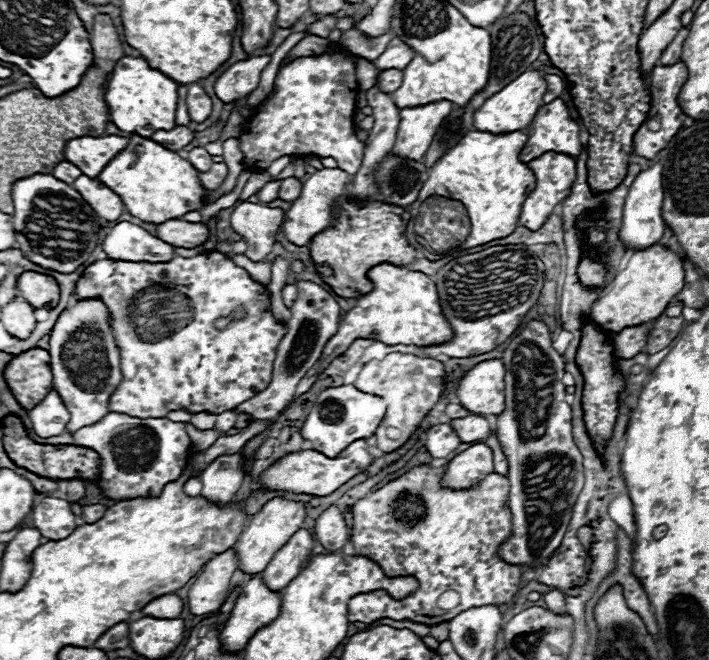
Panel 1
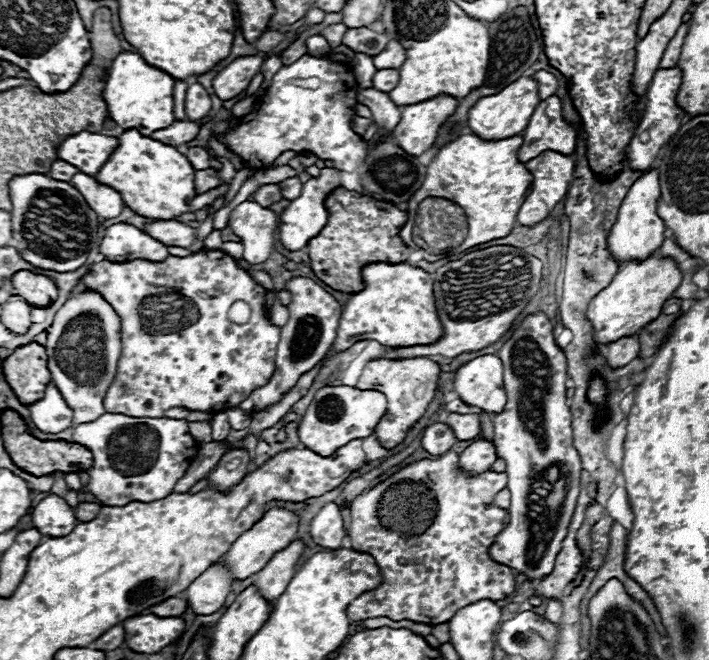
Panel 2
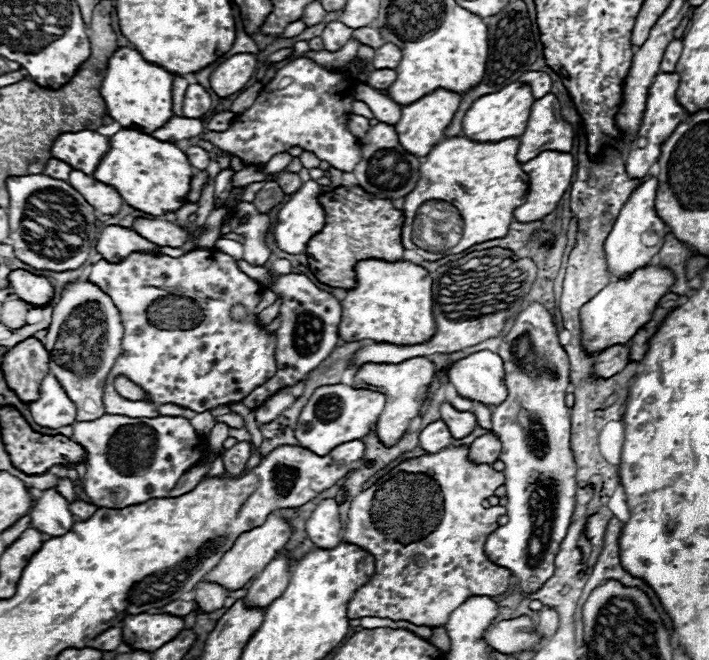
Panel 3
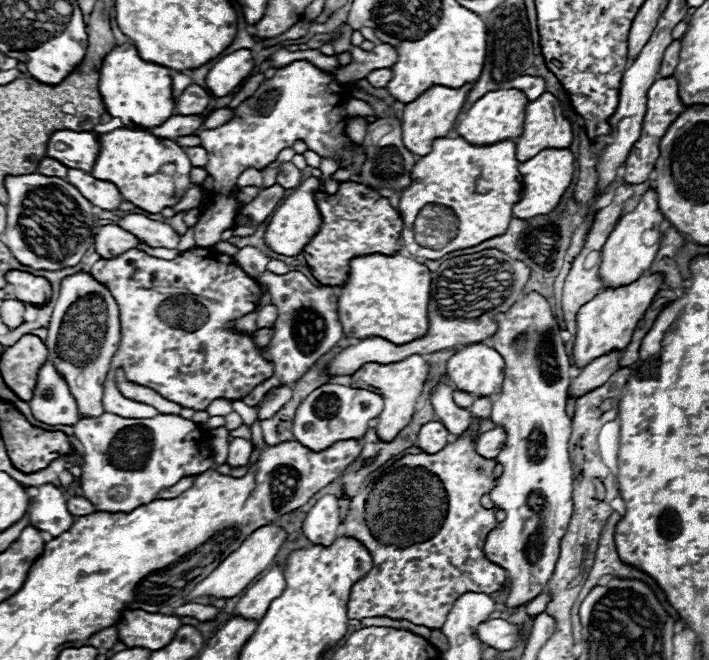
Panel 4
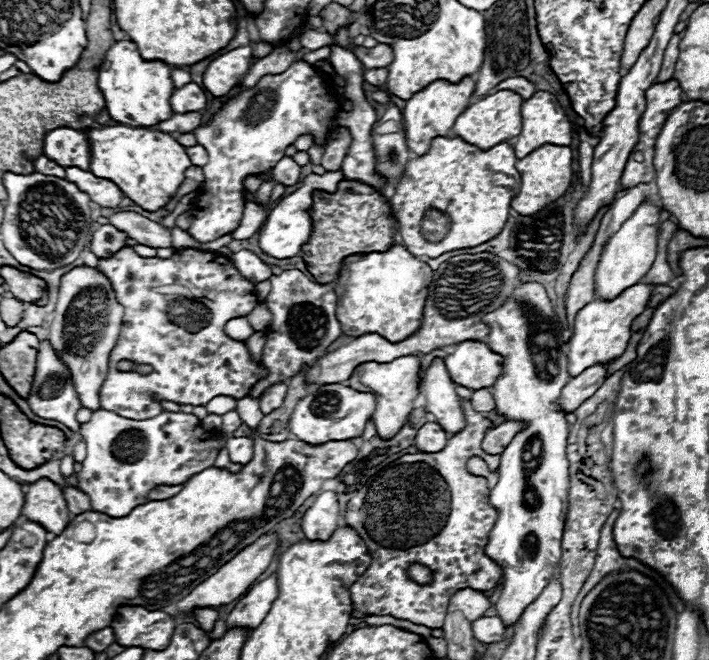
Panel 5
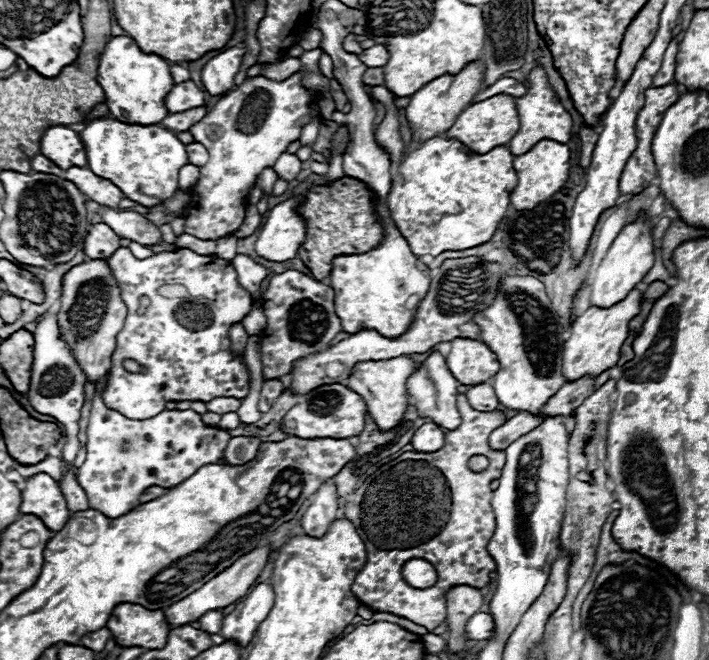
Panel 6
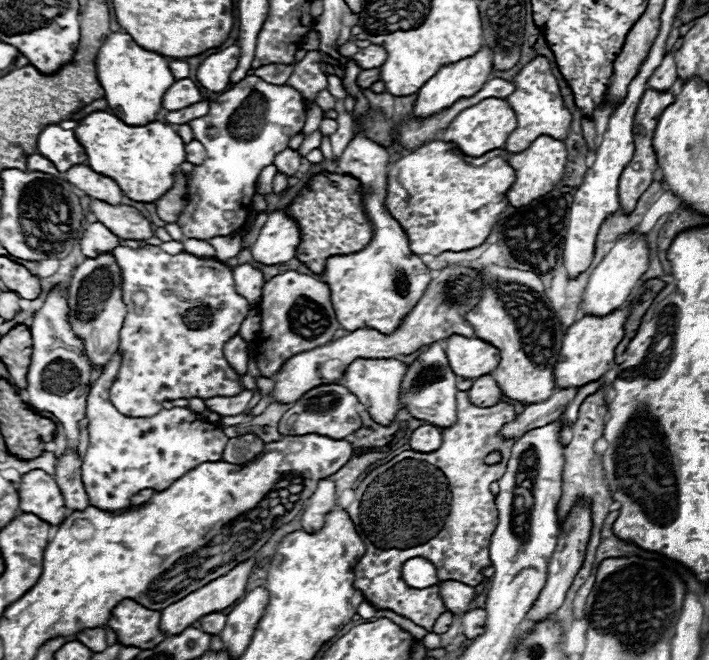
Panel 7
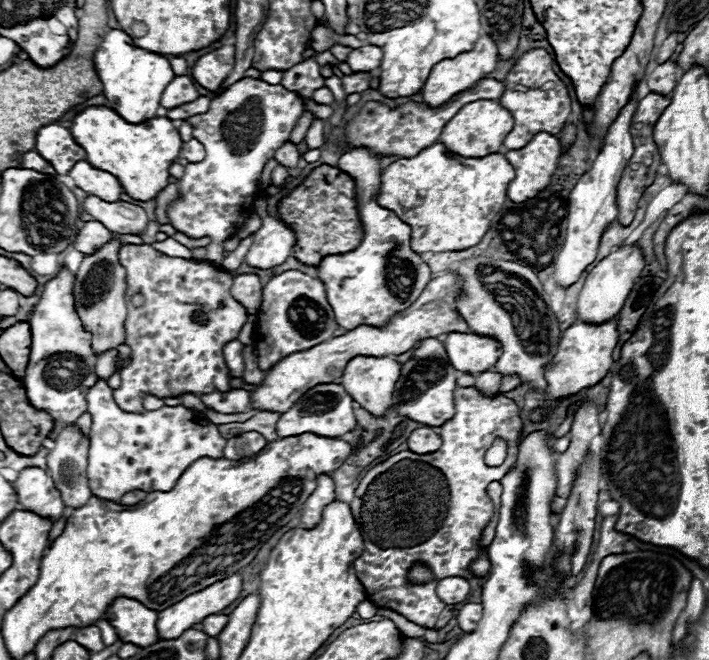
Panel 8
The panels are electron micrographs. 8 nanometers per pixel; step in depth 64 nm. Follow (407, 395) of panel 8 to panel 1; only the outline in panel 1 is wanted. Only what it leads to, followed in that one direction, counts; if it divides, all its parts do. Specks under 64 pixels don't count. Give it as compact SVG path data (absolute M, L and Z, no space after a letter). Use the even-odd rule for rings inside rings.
M472 414L470 418L452 420L452 428L456 430L456 434L460 434L460 440L468 442L468 444L484 442L492 432L490 422L482 416L476 416L476 414Z

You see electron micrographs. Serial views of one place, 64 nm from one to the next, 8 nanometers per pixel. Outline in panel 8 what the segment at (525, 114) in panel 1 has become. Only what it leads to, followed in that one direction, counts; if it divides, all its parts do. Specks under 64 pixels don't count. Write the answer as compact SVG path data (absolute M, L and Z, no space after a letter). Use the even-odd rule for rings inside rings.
M478 100L478 102L470 102L468 106L464 106L448 122L448 126L444 126L438 140L446 144L448 150L454 154L460 154L466 158L482 158L486 154L498 152L504 138L508 136L512 128L514 128L514 118L506 108L502 108L496 100Z

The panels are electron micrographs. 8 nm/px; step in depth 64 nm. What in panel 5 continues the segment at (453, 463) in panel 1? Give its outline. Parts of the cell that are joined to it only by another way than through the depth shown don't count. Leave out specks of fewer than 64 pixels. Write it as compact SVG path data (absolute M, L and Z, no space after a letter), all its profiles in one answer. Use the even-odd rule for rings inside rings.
M504 422L504 424L488 430L484 440L482 440L482 450L486 454L500 454L504 450L504 446L508 446L508 442L514 438L514 434L518 430L520 430L518 422Z

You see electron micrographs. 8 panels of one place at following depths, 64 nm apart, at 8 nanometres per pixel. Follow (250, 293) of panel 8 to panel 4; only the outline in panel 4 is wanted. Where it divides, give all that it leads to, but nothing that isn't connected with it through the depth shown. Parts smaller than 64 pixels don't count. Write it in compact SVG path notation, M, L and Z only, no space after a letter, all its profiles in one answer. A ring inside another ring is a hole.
M244 246L240 250L240 254L234 256L236 264L248 274L248 276L254 276L256 272L264 272L266 270L266 264L268 264L268 256L262 254L258 248L254 246Z

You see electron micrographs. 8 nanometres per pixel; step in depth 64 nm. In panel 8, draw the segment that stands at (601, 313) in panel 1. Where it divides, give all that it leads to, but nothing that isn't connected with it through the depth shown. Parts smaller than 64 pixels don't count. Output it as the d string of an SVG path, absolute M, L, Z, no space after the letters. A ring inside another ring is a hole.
M616 316L602 324L586 324L586 322L572 324L564 332L564 336L558 344L558 352L546 370L546 380L548 380L546 394L554 396L554 398L568 398L584 388L598 384L612 368L612 362L614 362L612 350L616 348L618 338L620 338L620 332L618 332Z

